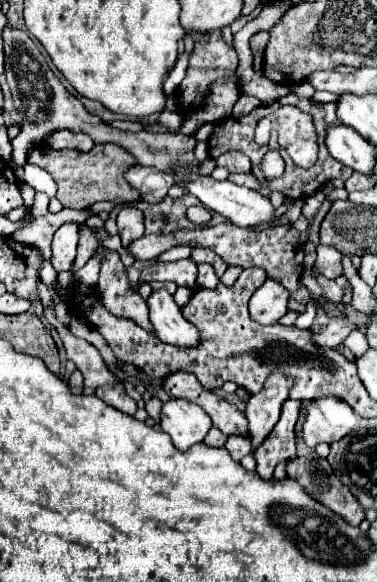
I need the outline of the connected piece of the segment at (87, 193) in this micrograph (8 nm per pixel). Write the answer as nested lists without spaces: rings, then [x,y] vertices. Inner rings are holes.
[[[112,143],[94,145],[94,149],[88,153],[82,153],[78,149],[56,151],[50,145],[38,145],[36,149],[32,149],[32,153],[28,153],[28,161],[40,165],[54,177],[58,185],[56,199],[70,209],[84,209],[92,203],[113,200],[129,204],[140,198],[140,193],[132,189],[122,177],[124,169],[134,165],[136,161],[120,145],[112,145]]]

